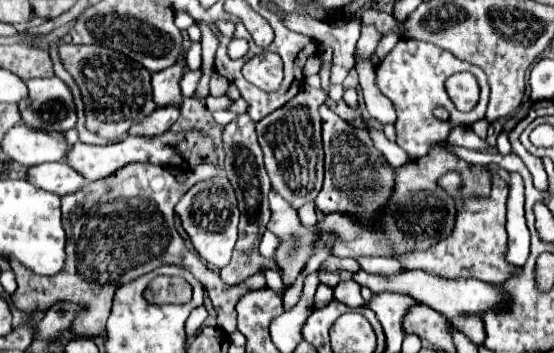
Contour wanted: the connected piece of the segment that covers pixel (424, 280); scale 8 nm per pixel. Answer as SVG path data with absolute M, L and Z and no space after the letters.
M411 270L399 274L399 276L391 276L391 278L383 278L383 276L373 276L367 272L357 272L355 282L361 286L371 288L373 292L387 292L387 290L395 290L395 292L405 292L413 298L417 298L421 304L427 304L435 310L439 310L441 314L445 314L447 318L455 318L457 314L477 314L477 312L485 312L489 308L497 308L503 304L503 296L497 290L495 284L489 282L481 282L475 278L441 278L441 276L431 276L425 274L421 270Z

